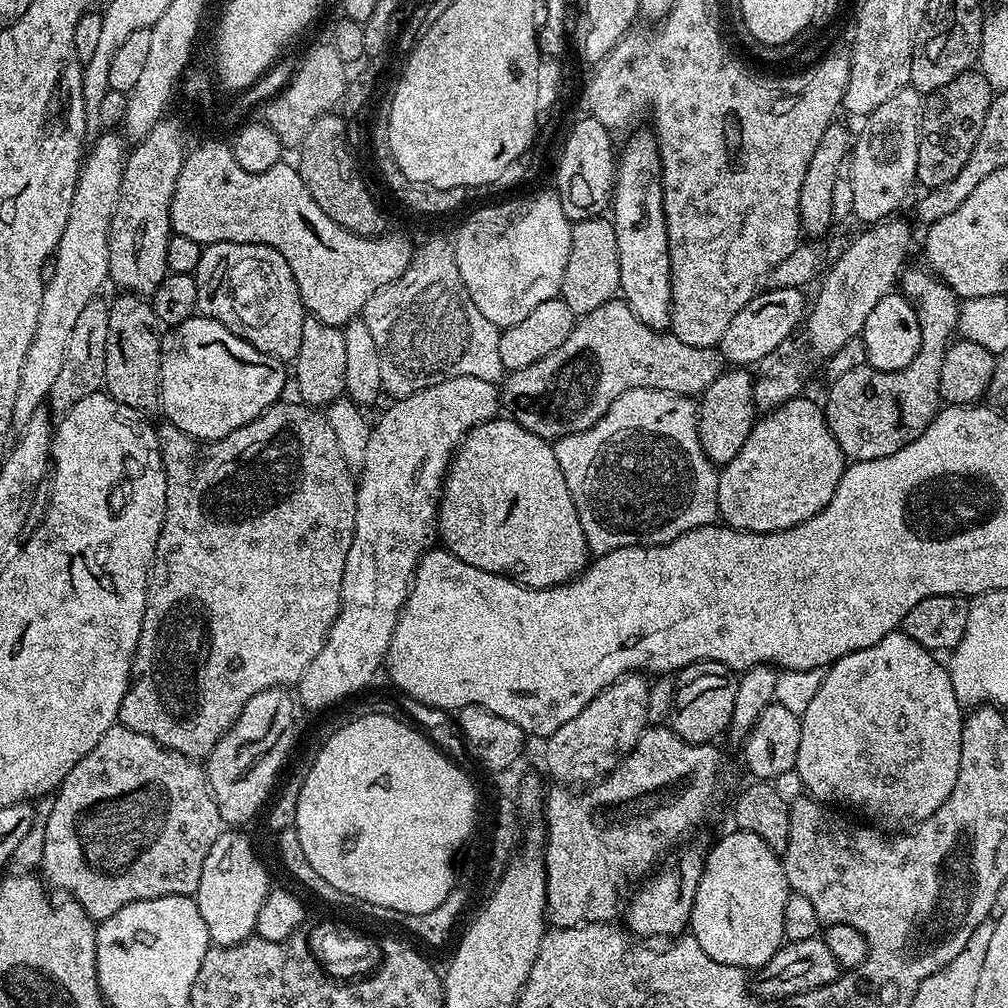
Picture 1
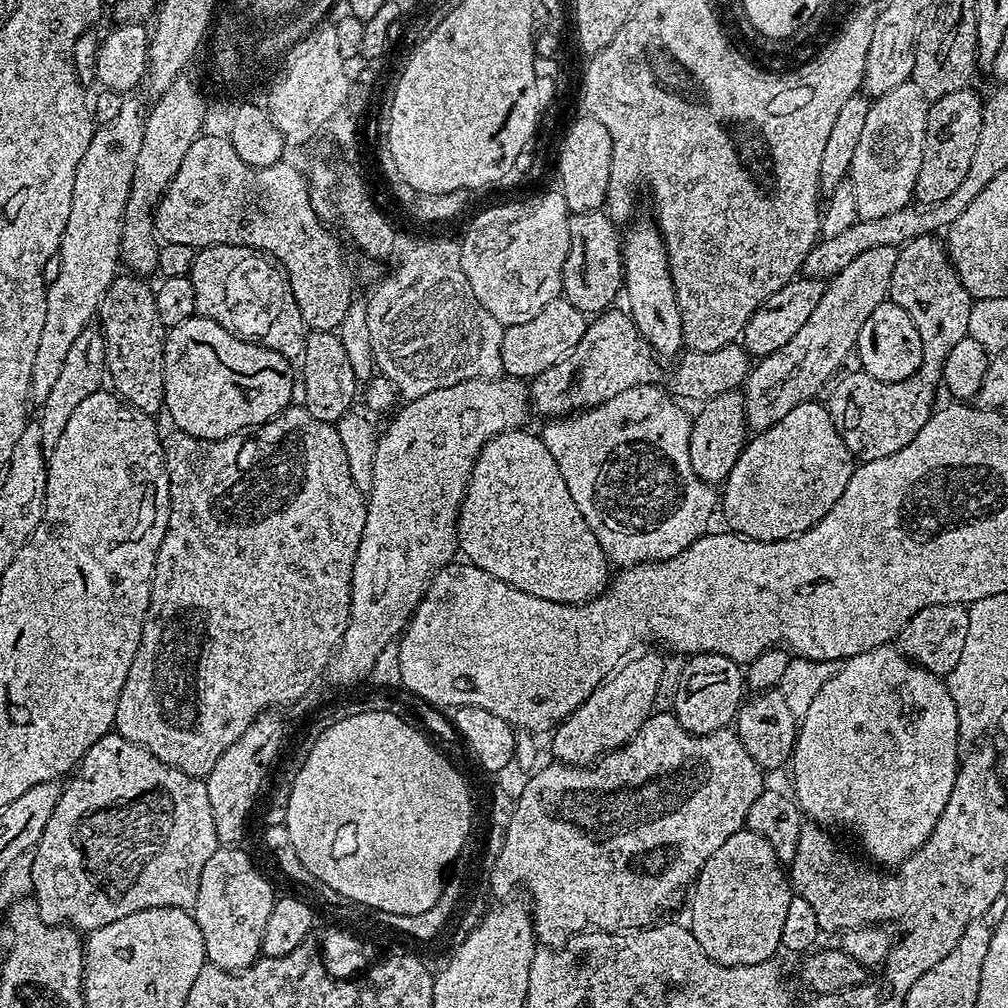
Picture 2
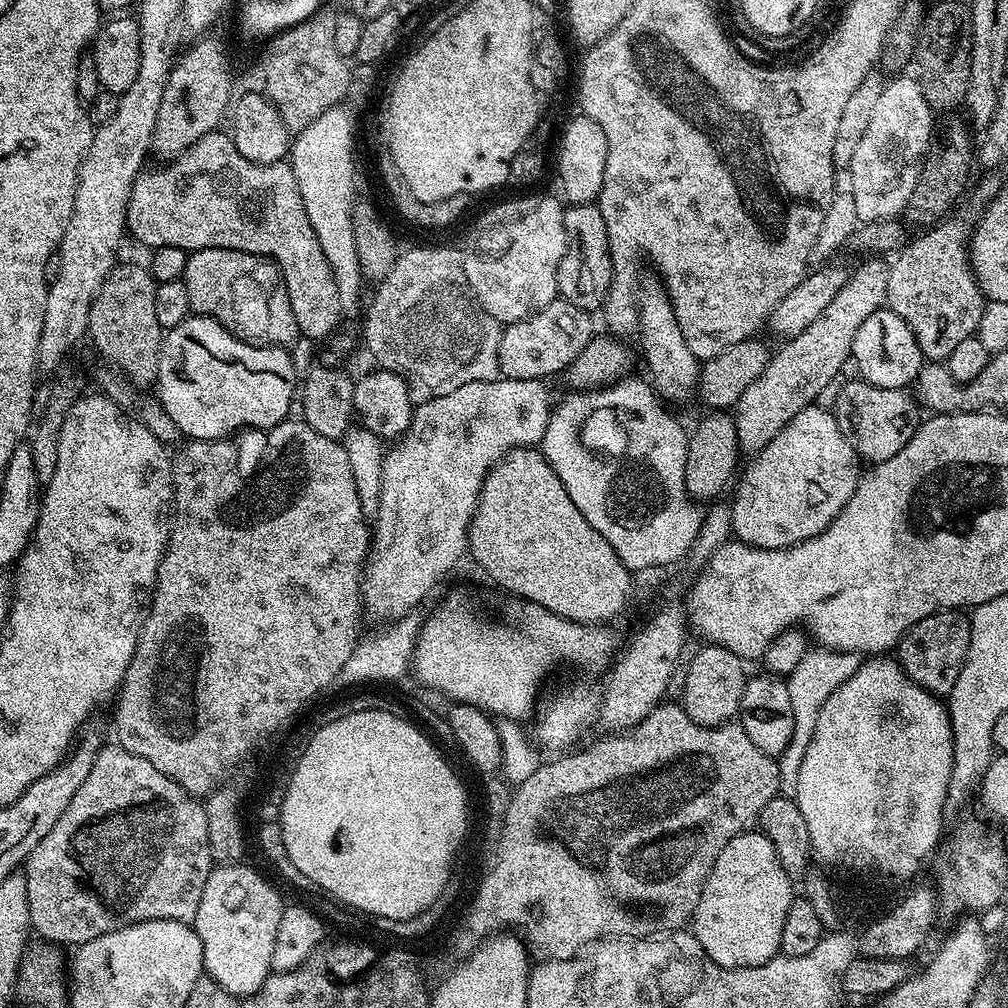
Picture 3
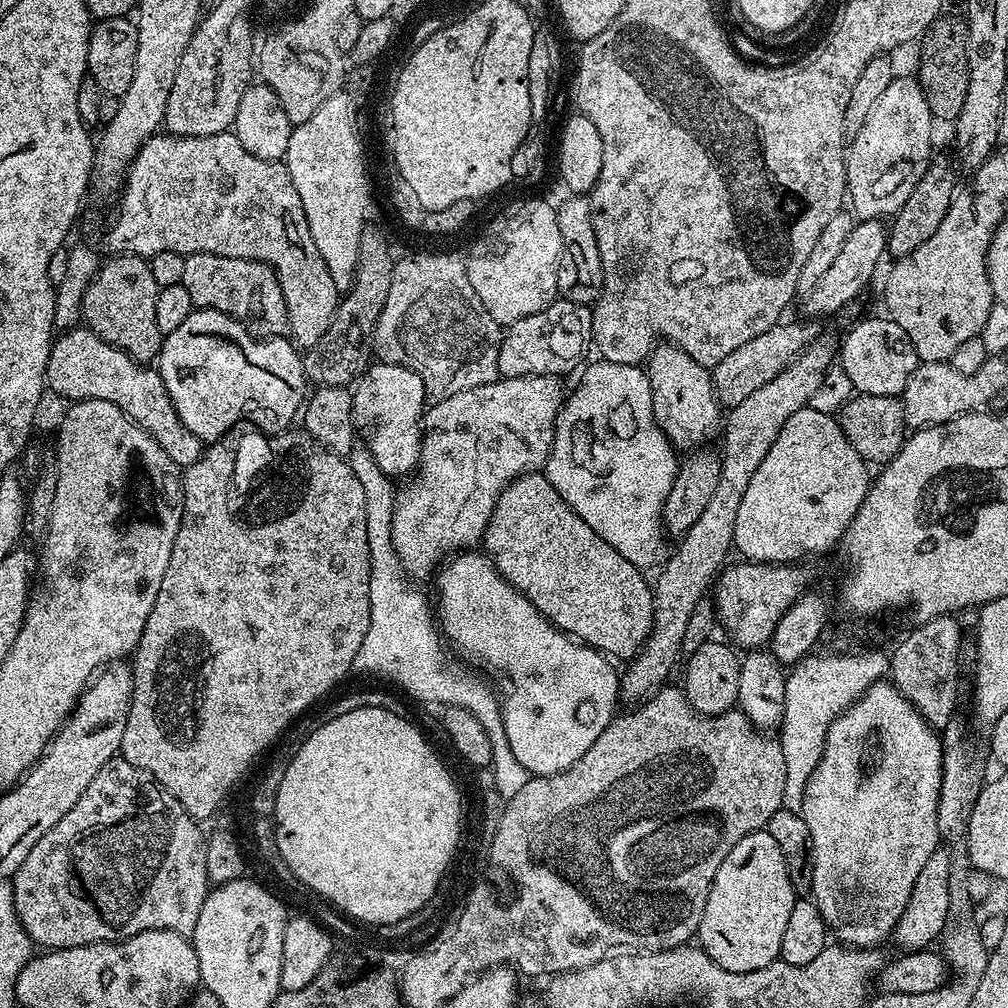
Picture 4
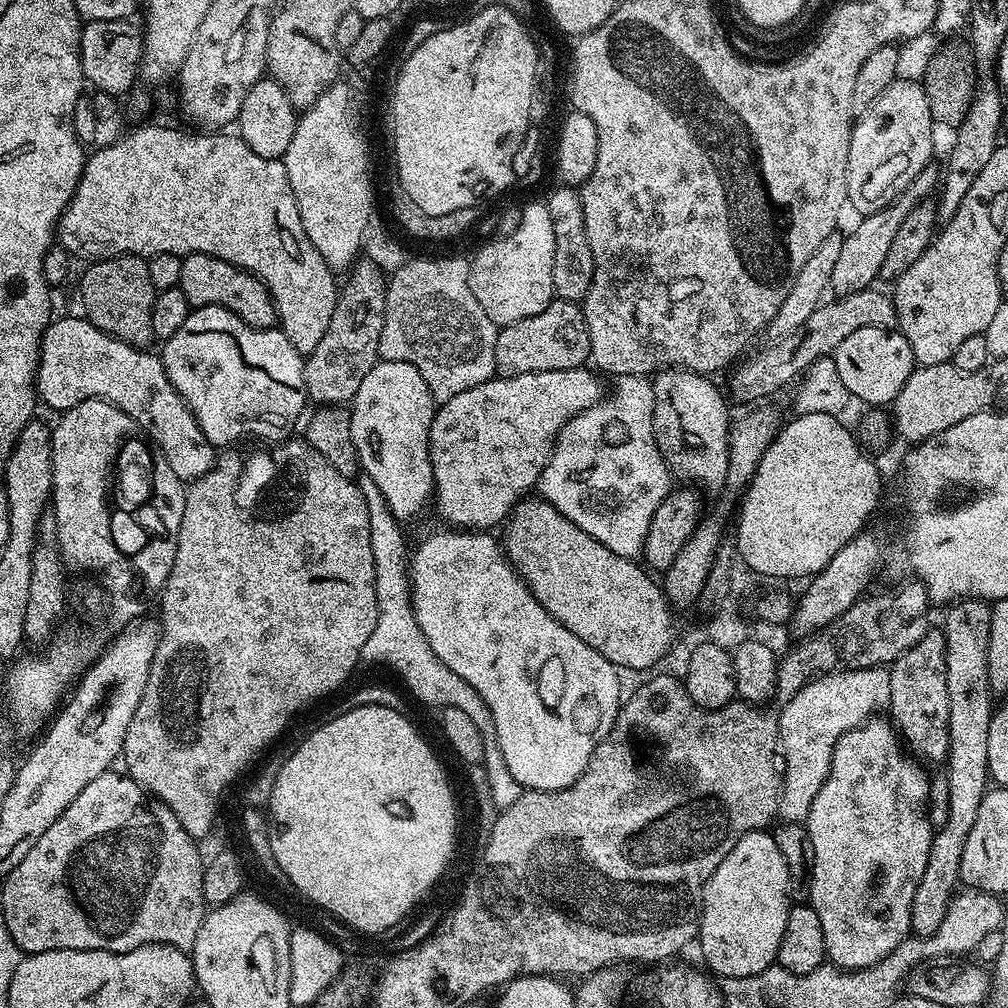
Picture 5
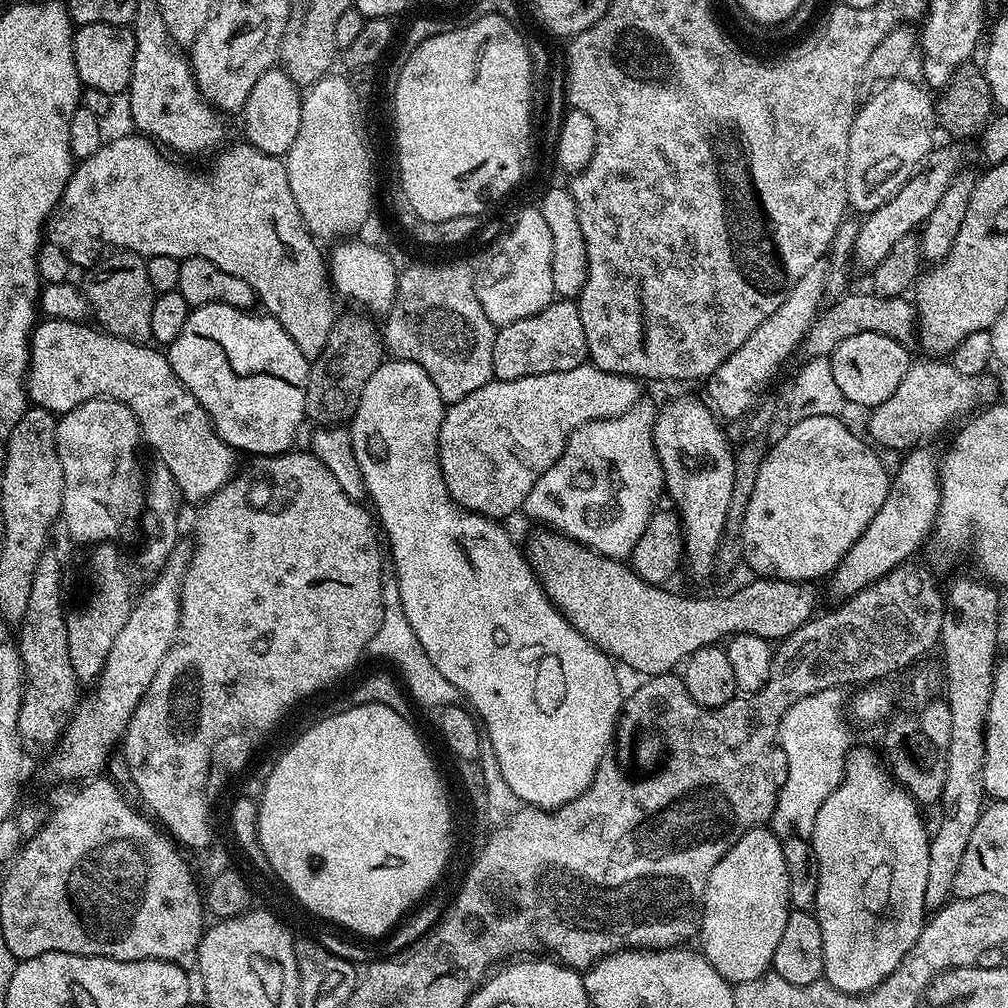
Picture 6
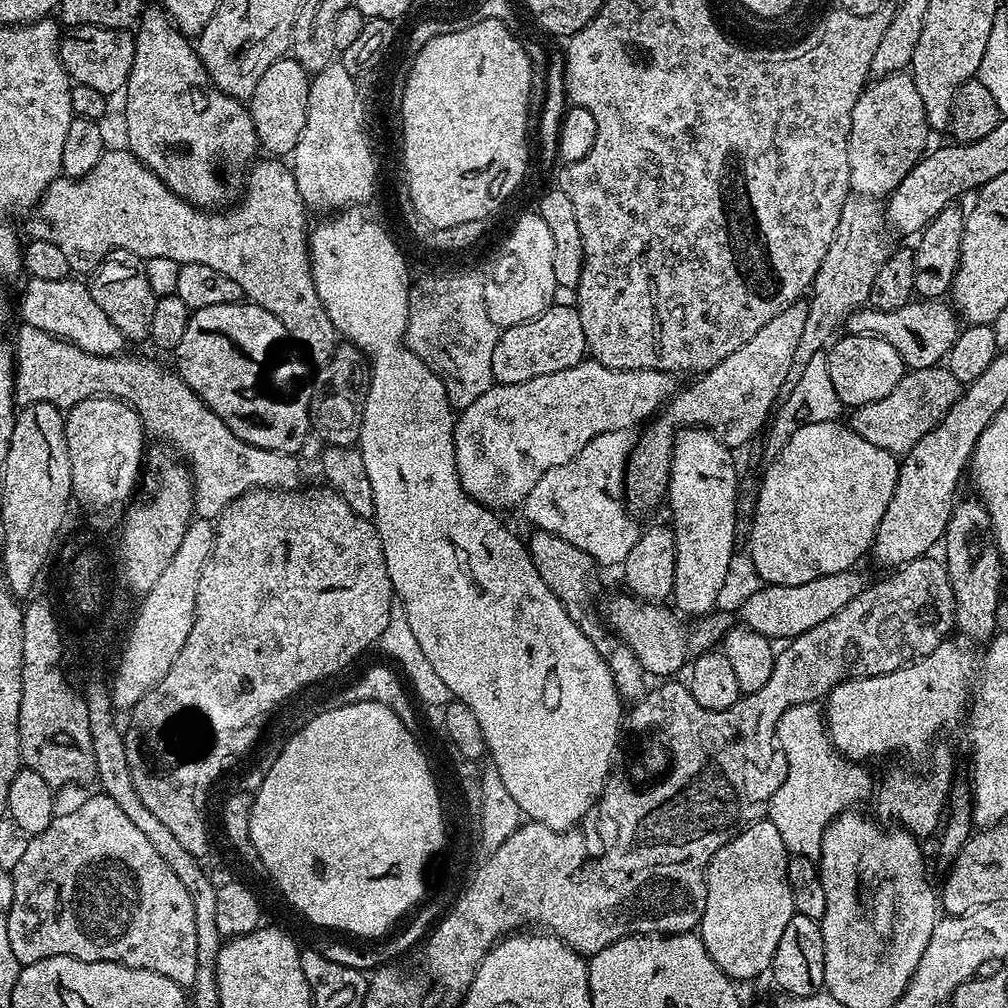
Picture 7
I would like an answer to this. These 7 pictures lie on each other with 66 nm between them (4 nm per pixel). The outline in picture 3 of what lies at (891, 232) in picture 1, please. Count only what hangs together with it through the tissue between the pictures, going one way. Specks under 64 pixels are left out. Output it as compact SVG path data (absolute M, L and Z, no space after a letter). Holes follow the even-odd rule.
M868 258L849 275L847 282L834 294L834 302L802 330L802 334L785 339L780 349L775 349L766 370L746 386L742 398L734 406L734 419L738 430L738 446L741 453L755 454L765 448L804 408L813 407L823 392L833 387L832 379L849 363L854 334L858 326L870 318L879 308L885 307L888 295L886 282L888 269L880 258Z

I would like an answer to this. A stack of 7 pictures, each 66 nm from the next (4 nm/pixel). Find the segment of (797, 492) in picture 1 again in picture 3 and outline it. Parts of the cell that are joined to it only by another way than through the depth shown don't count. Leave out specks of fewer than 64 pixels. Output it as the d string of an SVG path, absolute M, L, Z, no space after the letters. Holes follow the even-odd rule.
M819 406L794 414L788 425L749 460L735 481L736 493L730 499L732 536L741 544L766 550L789 548L820 536L850 502L862 475L862 461L854 446L846 442L835 415Z

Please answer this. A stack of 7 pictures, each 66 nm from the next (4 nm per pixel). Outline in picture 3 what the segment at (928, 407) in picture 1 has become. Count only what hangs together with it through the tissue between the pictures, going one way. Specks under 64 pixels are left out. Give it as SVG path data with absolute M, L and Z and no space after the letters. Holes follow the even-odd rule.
M956 215L933 223L913 240L911 237L891 257L892 264L890 260L887 265L887 307L911 323L912 333L928 362L947 361L950 350L954 350L962 338L977 335L986 303L972 265L968 263L970 224ZM853 378L844 389L836 392L836 406L834 415L842 434L846 434L846 442L854 446L856 455L861 461L871 462L872 464L881 464L886 458L894 458L906 442L910 442L912 435L916 433L917 428L922 423L921 405L918 403L915 395L908 388L879 388L873 384L868 384L859 378Z

